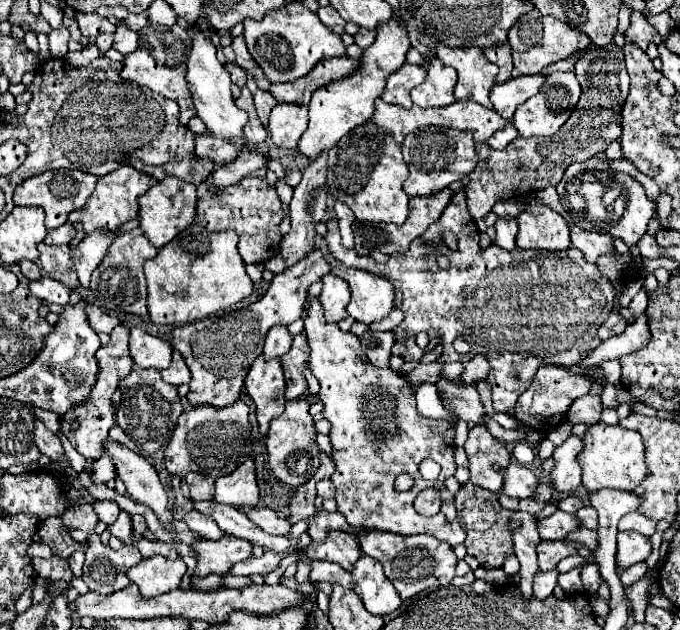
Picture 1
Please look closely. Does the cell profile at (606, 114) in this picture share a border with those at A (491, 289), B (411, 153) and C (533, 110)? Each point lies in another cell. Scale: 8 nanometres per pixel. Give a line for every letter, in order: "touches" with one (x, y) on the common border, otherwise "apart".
A: touches (467, 207)
B: touches (478, 159)
C: touches (567, 119)

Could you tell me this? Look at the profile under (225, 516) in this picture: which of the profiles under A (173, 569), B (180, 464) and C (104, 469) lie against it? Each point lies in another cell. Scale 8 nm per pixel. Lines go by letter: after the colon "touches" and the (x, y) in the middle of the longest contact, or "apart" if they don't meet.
A: apart
B: apart
C: apart

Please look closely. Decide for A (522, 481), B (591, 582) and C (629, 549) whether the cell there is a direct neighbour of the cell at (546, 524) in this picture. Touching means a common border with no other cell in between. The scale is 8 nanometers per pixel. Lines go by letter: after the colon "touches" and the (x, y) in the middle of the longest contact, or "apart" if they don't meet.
A: apart
B: apart
C: apart

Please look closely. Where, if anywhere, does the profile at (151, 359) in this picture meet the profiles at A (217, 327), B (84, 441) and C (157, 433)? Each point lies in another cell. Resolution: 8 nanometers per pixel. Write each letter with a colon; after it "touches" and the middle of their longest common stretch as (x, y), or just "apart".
A: touches (169, 342)
B: touches (128, 346)
C: touches (147, 368)

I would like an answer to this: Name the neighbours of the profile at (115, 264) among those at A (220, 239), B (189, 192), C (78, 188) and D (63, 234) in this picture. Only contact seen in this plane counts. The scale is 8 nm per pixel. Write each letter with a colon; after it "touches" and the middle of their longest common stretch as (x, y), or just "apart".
A: touches (146, 282)
B: touches (147, 238)
C: apart
D: apart

